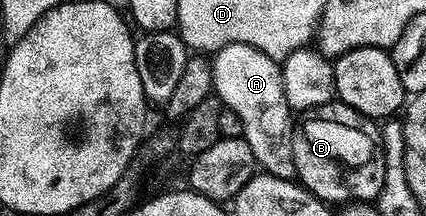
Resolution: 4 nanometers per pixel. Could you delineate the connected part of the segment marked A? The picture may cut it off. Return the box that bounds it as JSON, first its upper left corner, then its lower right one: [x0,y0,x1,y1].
[211,42,295,179]

